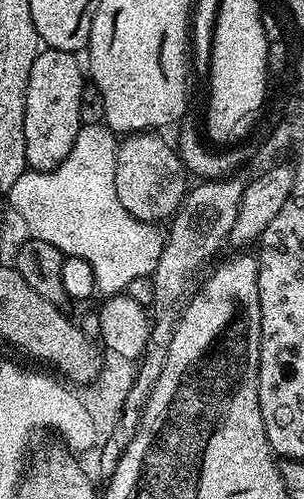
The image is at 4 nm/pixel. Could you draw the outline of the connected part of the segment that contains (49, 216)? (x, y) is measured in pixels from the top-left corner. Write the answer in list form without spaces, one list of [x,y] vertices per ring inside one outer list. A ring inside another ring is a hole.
[[[85,124],[80,126],[77,133],[77,141],[73,145],[73,149],[69,153],[69,157],[65,157],[65,161],[61,161],[61,165],[57,165],[53,171],[33,171],[28,169],[26,173],[19,179],[17,188],[17,196],[19,195],[19,203],[23,207],[31,207],[31,220],[27,223],[26,234],[33,239],[41,241],[49,241],[49,245],[53,245],[57,250],[63,252],[64,256],[72,255],[73,257],[81,257],[85,261],[89,261],[89,265],[93,265],[93,273],[95,274],[95,286],[100,292],[104,291],[104,296],[110,297],[126,292],[127,286],[138,278],[145,278],[152,275],[157,269],[157,261],[161,261],[161,253],[165,242],[165,235],[156,224],[140,223],[134,219],[129,213],[129,209],[125,209],[125,205],[121,205],[121,197],[117,197],[117,185],[115,184],[115,152],[117,150],[117,135],[110,127],[99,124]]]

